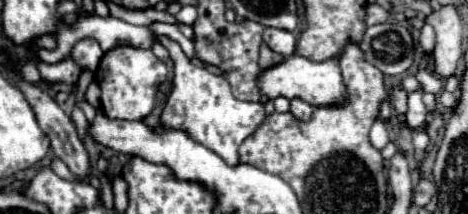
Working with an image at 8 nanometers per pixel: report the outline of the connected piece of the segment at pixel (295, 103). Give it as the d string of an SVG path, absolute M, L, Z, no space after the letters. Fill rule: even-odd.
M292 99L290 101L290 113L296 115L298 119L310 119L312 105L310 103L304 103L302 99Z

